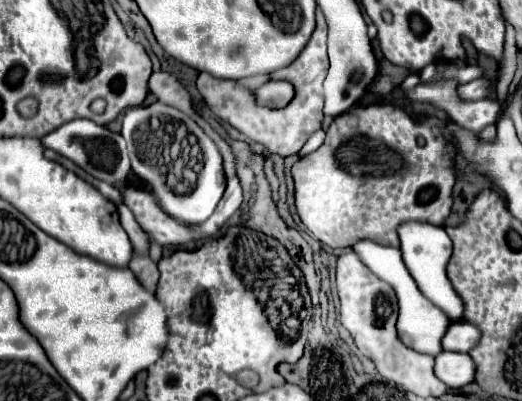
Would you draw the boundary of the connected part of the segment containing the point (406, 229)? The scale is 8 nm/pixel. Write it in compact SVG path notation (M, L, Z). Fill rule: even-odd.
M411 221L411 223L403 223L399 227L399 237L401 237L403 261L409 269L409 273L413 275L419 291L427 299L431 299L441 311L445 311L451 321L461 321L463 319L463 301L455 293L455 289L447 277L447 263L453 253L453 243L451 243L449 235L445 233L445 229L429 225L429 223L413 223Z

